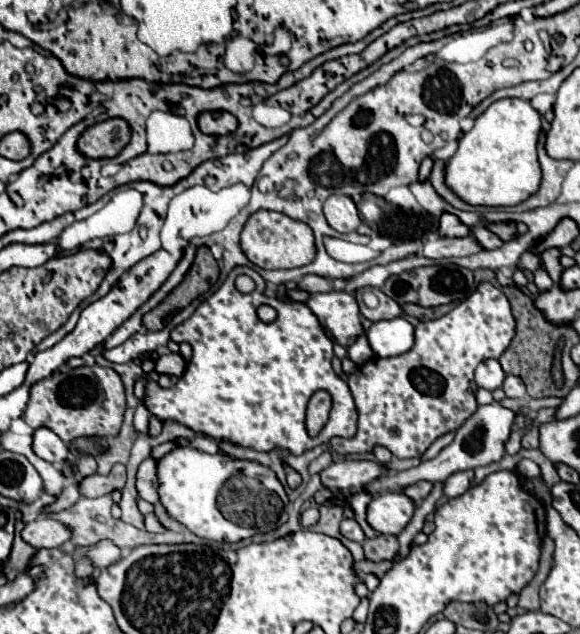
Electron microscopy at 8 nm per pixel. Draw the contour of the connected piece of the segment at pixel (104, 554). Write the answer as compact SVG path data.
M99 540L97 544L91 544L91 546L77 546L71 552L71 558L77 560L79 556L91 558L95 568L107 568L123 556L123 550L117 544L113 544L111 540Z

